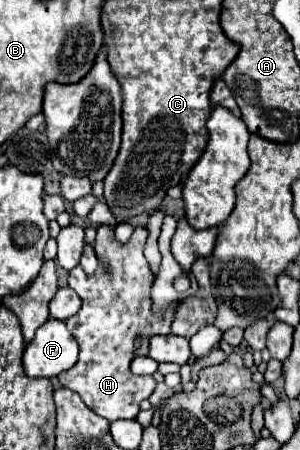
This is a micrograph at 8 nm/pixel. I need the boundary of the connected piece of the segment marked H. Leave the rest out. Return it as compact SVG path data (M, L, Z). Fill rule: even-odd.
M100 225L98 227L98 235L96 235L96 255L98 255L98 269L94 275L86 275L82 271L82 267L74 267L70 271L70 277L68 277L68 285L78 293L78 297L82 299L82 307L76 315L72 315L66 325L70 329L70 333L76 337L78 345L80 345L80 355L78 355L78 361L74 367L70 367L68 371L64 371L62 375L58 375L60 383L72 391L76 391L82 401L100 417L108 419L108 421L116 421L116 419L136 419L138 415L138 405L142 399L148 399L156 387L156 381L146 375L146 377L138 377L138 375L132 375L130 373L130 361L136 357L136 355L146 355L146 347L148 347L148 339L152 335L158 335L158 333L170 333L170 319L172 319L172 313L174 313L174 307L166 313L166 317L156 317L152 315L150 311L150 287L152 287L152 281L154 281L154 275L148 267L148 261L144 259L144 243L146 243L146 237L148 237L148 231L144 227L136 227L134 229L134 235L130 239L130 243L126 245L120 245L116 239L114 239L114 231L106 225ZM136 335L142 335L144 337L144 343L142 347L134 347L134 339Z

